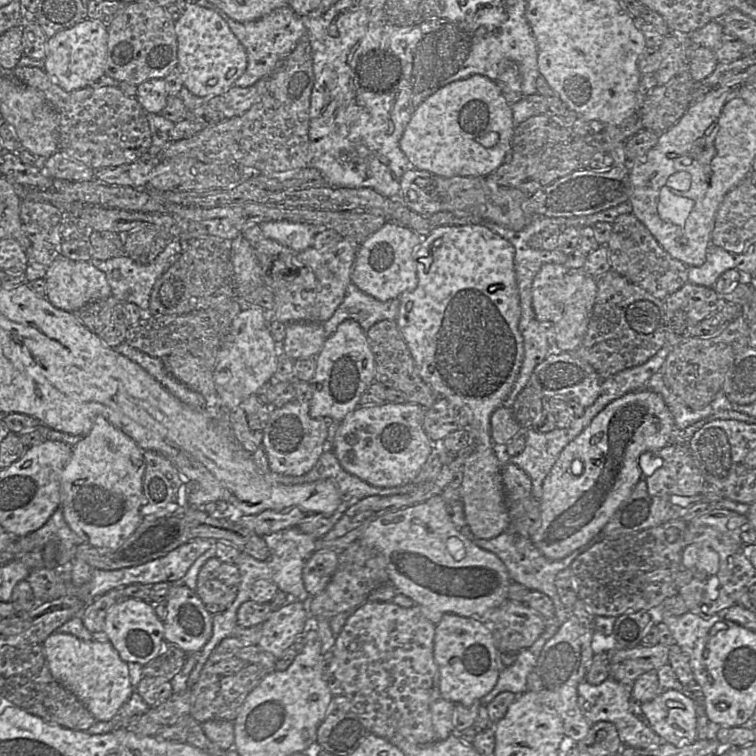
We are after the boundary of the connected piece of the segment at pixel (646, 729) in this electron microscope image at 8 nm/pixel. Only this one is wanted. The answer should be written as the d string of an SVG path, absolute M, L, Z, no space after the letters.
M611 677L599 685L592 685L584 680L577 687L578 706L592 725L602 719L613 723L623 746L641 749L657 747L664 741L642 718L639 704L634 703L632 699L632 691L633 683L621 683Z

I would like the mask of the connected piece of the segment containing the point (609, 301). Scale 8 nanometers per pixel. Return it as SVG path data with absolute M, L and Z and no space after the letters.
M613 270L606 272L596 280L597 295L586 334L578 348L574 352L567 353L573 353L577 358L588 363L598 376L605 380L624 369L643 364L665 345L664 305L663 301Z

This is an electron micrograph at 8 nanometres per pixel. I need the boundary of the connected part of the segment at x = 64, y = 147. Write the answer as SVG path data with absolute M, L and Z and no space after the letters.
M17 66L11 72L5 73L12 74L21 83L34 87L45 94L59 115L58 151L73 157L92 169L115 167L134 162L148 152L151 147L152 136L146 111L136 97L126 96L119 88L105 86L97 82L82 89L65 91L52 80L45 70L37 67Z

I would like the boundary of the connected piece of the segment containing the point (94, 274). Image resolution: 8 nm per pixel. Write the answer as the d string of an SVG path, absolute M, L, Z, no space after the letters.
M59 255L46 270L47 300L56 308L76 312L87 303L112 295L106 275L91 262L74 261Z

